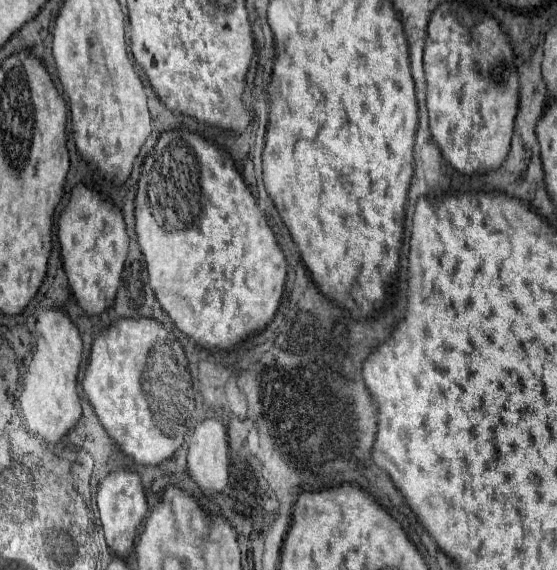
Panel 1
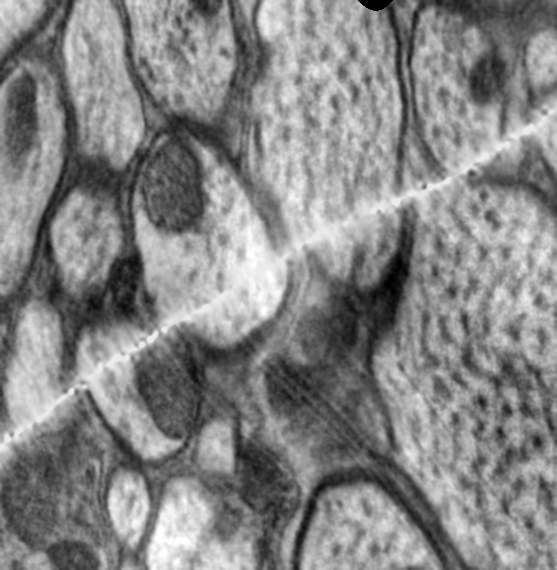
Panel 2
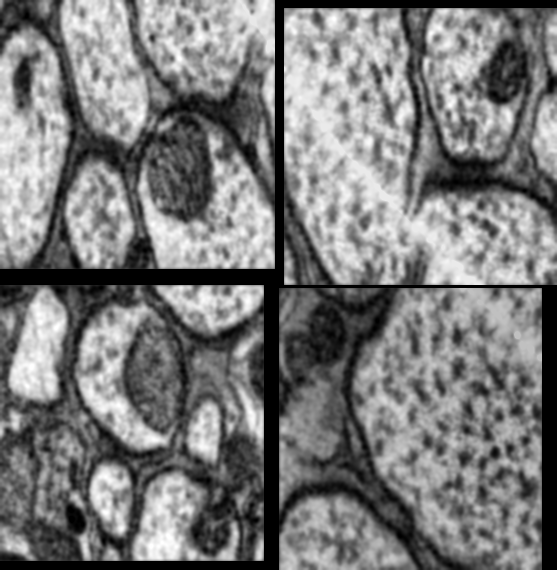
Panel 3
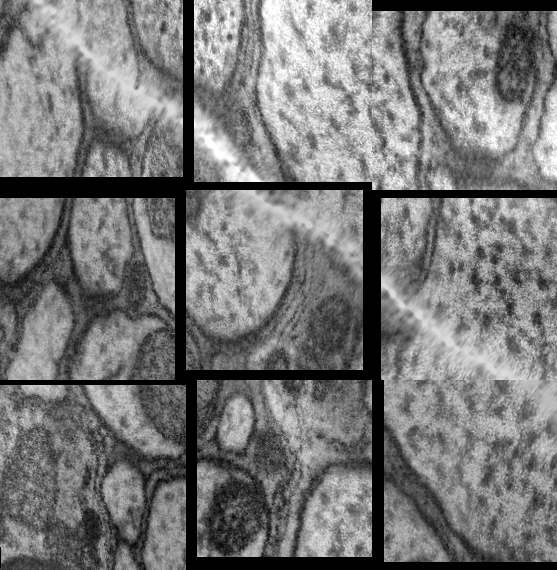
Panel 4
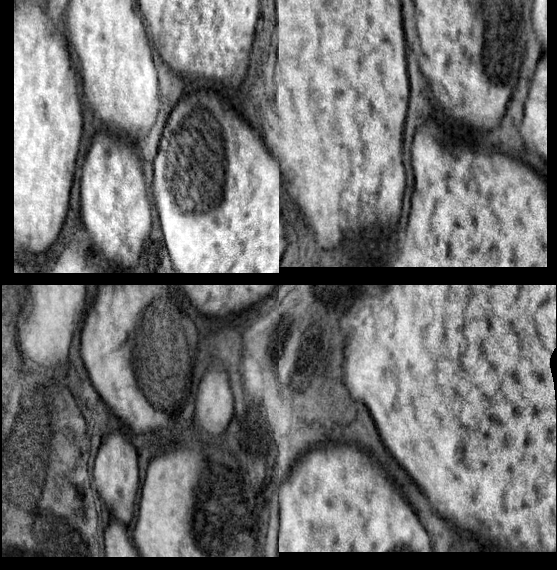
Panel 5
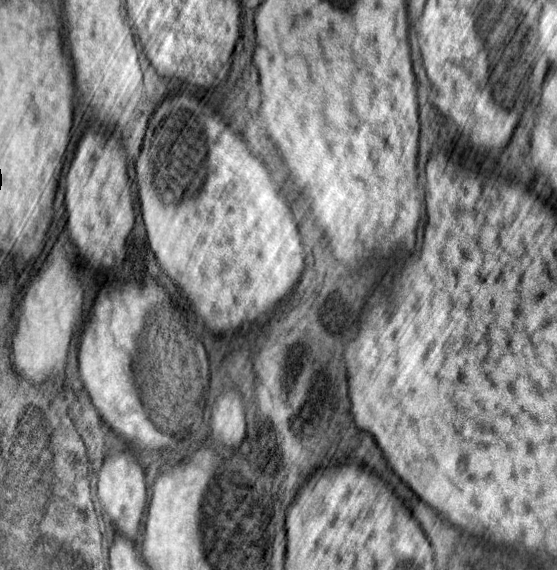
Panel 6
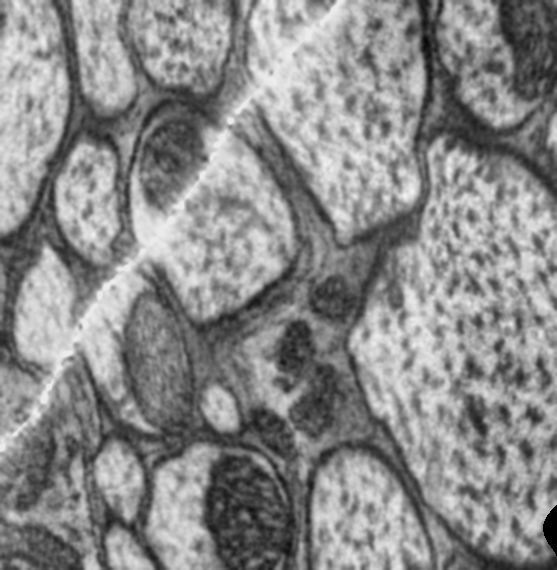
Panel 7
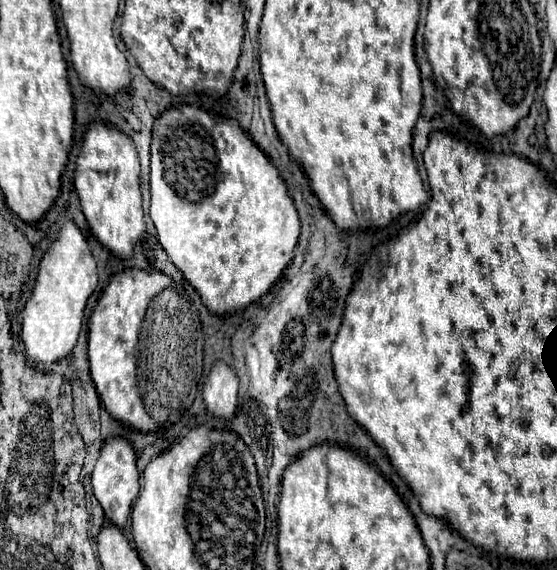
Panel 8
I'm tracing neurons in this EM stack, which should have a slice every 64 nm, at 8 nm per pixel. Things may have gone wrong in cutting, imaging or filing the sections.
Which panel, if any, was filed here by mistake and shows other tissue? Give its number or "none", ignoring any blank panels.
none

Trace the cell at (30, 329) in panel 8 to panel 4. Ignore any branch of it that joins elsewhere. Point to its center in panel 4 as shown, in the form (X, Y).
(30, 374)

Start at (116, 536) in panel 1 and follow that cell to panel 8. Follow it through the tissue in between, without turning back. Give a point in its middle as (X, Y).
(115, 479)

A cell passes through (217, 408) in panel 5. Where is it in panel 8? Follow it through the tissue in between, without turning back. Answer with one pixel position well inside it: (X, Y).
(220, 391)

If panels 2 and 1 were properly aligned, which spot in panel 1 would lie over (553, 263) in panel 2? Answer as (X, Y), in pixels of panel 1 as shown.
(552, 272)

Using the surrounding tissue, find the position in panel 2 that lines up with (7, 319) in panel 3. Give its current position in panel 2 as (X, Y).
(0, 320)

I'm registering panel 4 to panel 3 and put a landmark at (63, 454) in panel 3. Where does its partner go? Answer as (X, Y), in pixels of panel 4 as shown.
(76, 460)

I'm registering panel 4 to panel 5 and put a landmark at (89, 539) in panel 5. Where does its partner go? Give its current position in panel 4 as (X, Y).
(100, 556)

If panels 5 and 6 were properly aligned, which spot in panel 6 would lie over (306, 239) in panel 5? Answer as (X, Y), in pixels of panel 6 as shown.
(324, 264)

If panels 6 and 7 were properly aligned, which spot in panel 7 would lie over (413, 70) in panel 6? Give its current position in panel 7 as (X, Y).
(424, 59)

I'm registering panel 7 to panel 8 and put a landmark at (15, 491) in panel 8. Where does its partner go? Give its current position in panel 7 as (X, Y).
(12, 475)

